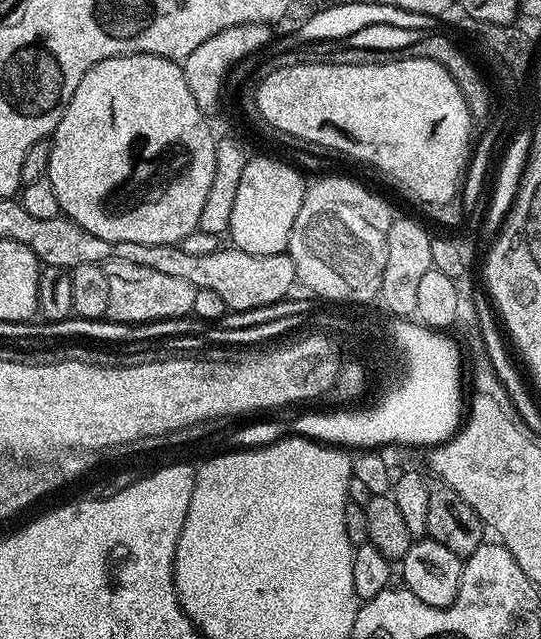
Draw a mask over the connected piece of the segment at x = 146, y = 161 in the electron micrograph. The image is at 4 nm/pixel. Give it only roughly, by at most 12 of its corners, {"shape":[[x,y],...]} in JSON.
{"shape":[[181,62],[84,73],[50,145],[104,241],[198,230],[218,149]]}

